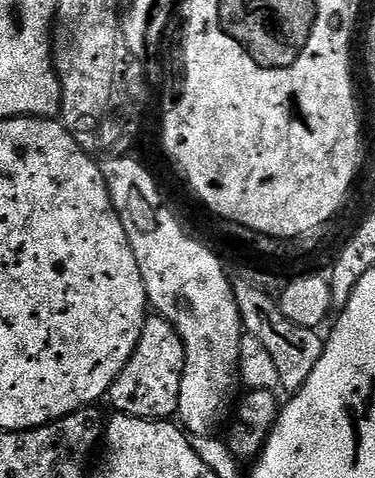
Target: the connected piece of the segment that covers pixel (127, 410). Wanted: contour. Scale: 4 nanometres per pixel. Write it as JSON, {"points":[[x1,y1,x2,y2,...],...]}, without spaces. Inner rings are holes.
{"points":[[152,314,142,326,142,338,138,338,136,353,126,362,108,391,115,411,122,416,133,416,143,420,171,421,178,413,178,398,182,390,184,373,184,343,174,326,161,316]]}

